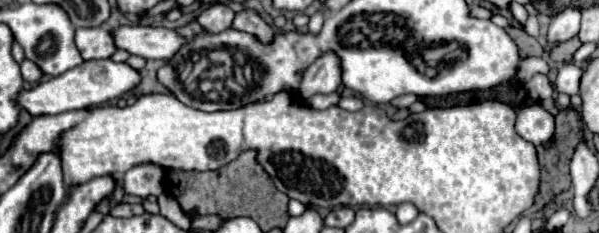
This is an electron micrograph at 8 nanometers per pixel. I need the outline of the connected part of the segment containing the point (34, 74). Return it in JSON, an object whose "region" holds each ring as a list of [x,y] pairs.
{"region":[[[31,60],[21,62],[21,74],[23,74],[23,80],[27,82],[37,82],[43,76],[43,72]]]}

